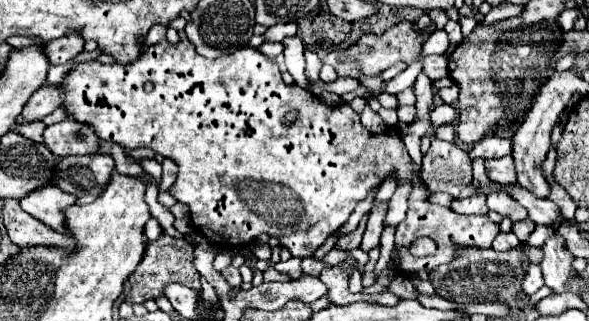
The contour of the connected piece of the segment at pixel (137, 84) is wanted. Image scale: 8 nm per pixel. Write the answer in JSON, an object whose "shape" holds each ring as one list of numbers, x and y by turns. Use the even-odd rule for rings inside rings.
{"shape":[[164,39,142,51,142,55,130,65,104,65,96,59,78,63,66,73,60,87,64,93,62,107,66,113,74,121,88,125,98,139,118,143,124,149,148,147,178,165,178,177,170,187,170,195,188,205,194,229,218,247,250,245,260,233,268,233,278,237,280,245,288,247,292,257,312,257,326,237,348,221,350,213,368,195,368,191,376,189,390,173,396,173,400,183,406,177,412,177,414,183,406,219,396,227,396,249,402,257,402,273,414,275,420,269,432,271,436,265,452,261,452,253,458,245,486,249,500,231,488,215,468,217,454,213,450,207,432,205,428,201,430,193,420,185,420,177,410,169,410,155,396,131,388,129,384,133,370,135,362,127,360,115,356,115,350,105,330,107,296,83,290,87,284,85,276,61,254,47,244,47,228,57,208,61,196,53,188,39,178,43],[146,83,152,83,150,93,144,91],[290,109,298,109,298,119,294,125,284,127,282,117],[418,237,430,237,436,243,436,253,430,257,410,255,408,247]]}

